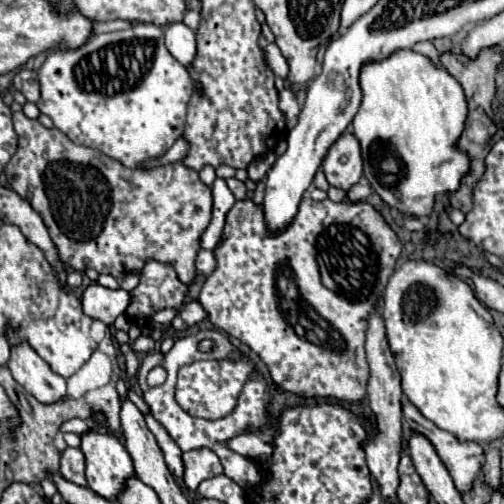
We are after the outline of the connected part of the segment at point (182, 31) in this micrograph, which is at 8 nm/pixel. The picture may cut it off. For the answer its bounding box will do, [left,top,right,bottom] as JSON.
[164,23,196,65]

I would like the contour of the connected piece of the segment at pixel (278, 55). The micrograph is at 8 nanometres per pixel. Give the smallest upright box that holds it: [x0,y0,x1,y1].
[264,43,288,79]

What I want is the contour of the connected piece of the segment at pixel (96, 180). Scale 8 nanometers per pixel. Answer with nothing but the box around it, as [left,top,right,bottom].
[4,113,212,285]

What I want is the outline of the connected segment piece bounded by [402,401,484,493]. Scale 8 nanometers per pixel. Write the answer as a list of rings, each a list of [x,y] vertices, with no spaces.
[[[410,401],[402,403],[402,417],[404,417],[404,425],[410,431],[424,435],[434,445],[438,457],[448,467],[456,489],[460,493],[468,491],[482,467],[484,447],[470,441],[462,443],[456,435],[438,429],[432,421],[424,419]]]

